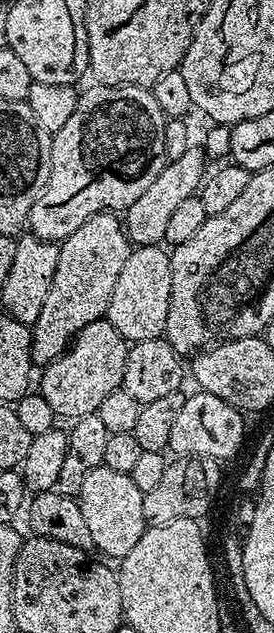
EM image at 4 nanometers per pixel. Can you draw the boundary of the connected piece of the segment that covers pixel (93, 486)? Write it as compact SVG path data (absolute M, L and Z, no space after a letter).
M102 465L82 482L79 488L79 509L91 527L92 540L96 549L106 554L104 557L125 559L139 544L147 529L147 496L135 484L132 474L115 472Z

